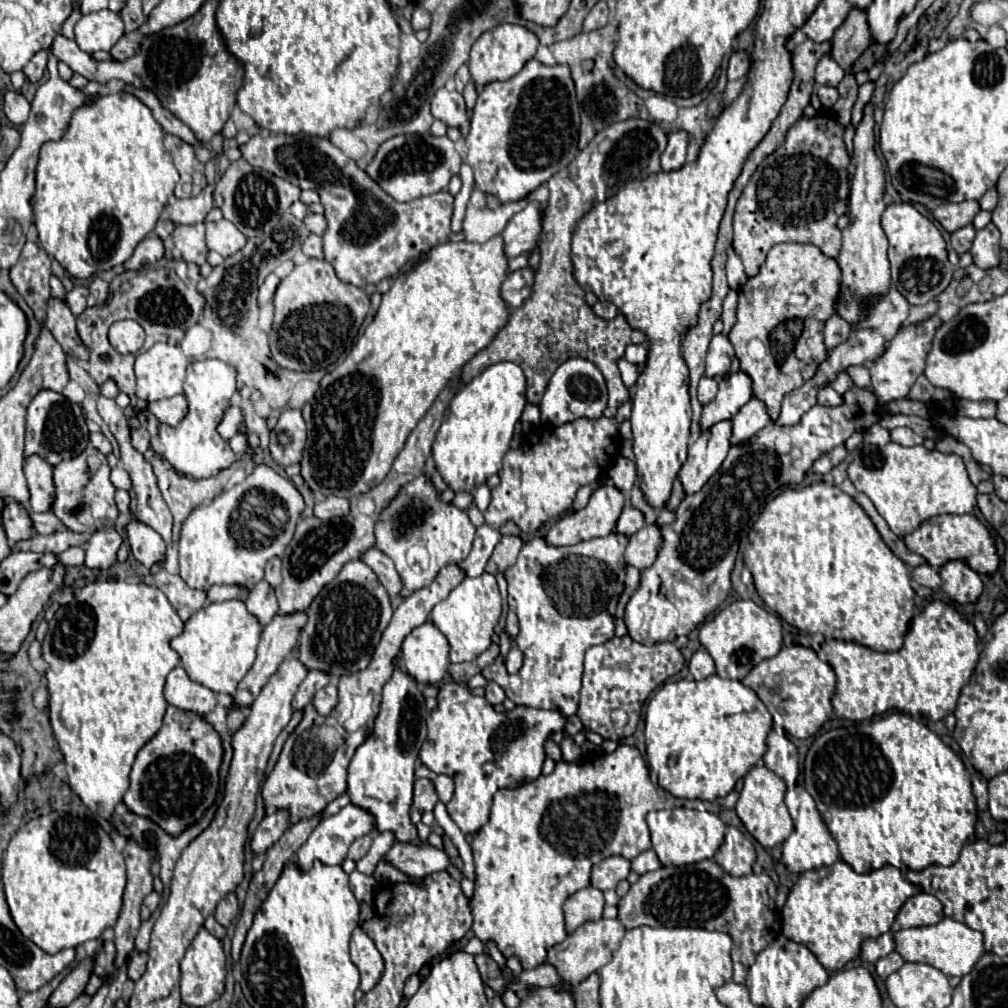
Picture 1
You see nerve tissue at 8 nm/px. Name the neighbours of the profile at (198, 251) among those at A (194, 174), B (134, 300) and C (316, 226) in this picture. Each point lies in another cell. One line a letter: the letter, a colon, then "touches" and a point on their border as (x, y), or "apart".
A: apart
B: touches (183, 260)
C: apart

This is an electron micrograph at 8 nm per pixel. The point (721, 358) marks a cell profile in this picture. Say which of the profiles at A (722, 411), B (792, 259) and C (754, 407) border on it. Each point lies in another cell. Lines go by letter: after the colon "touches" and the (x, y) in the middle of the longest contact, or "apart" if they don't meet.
A: touches (723, 374)
B: touches (732, 345)
C: apart

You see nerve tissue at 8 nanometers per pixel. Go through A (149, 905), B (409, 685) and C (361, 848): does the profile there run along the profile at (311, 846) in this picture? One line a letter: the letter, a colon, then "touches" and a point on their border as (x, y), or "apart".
A: apart
B: touches (366, 810)
C: touches (354, 840)

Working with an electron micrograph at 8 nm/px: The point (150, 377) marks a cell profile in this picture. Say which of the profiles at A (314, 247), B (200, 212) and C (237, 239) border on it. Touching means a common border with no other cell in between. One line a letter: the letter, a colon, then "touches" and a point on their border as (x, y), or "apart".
A: apart
B: apart
C: apart

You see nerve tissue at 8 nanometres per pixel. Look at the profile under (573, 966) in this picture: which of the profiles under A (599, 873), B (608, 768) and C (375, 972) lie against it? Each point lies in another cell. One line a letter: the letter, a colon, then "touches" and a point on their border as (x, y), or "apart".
A: apart
B: touches (552, 946)
C: apart

